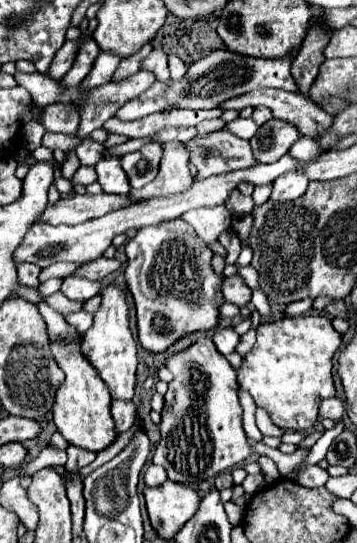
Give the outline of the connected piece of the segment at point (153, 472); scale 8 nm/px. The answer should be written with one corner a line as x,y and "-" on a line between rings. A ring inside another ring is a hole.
151,464
149,468
147,468
147,472
145,472
145,484
147,486
161,486
165,480
167,480
167,474
165,474
165,470
161,468
161,466
155,466
155,464

